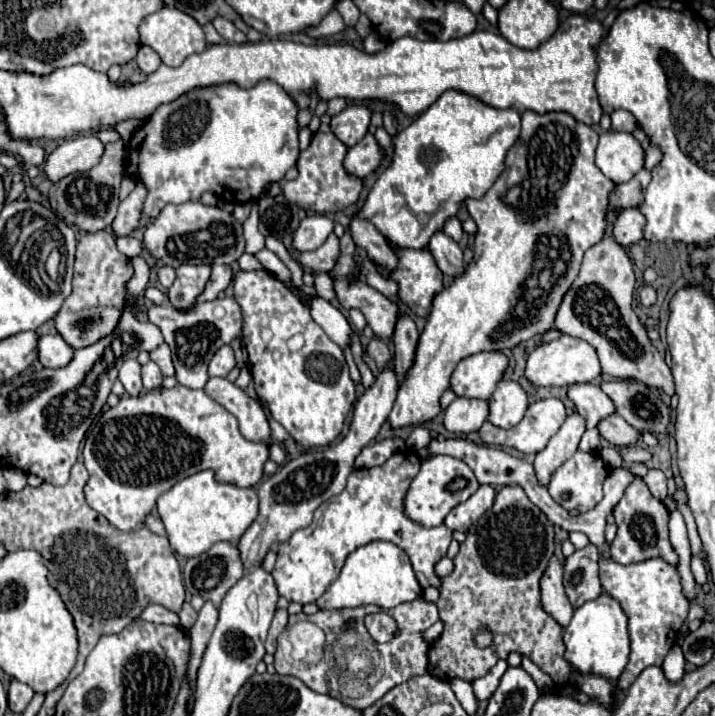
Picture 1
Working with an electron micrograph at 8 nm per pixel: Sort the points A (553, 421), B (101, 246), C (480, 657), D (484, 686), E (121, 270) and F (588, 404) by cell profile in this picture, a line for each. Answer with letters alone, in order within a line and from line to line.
A
B E
C
D
F

